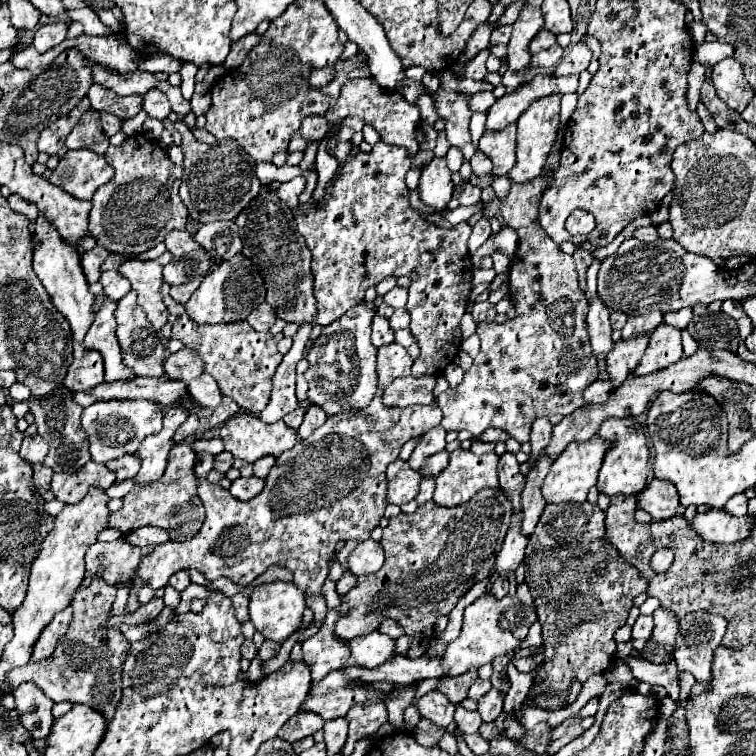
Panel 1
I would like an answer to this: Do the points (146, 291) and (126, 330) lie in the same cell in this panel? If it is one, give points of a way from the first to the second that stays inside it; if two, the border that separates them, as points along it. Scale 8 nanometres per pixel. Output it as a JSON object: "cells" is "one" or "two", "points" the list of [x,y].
{"cells":"two","points":[[131,290],[134,290],[137,293],[137,304],[145,311],[147,320],[149,320],[149,322],[153,325],[153,328],[159,332]]}

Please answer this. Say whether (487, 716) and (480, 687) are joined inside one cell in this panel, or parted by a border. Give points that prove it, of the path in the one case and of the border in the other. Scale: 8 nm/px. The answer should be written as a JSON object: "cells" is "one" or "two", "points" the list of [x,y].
{"cells":"two","points":[[477,703],[481,698],[483,698],[483,696],[485,696],[485,694],[487,694],[487,692],[489,692],[489,690],[491,690],[492,687]]}

